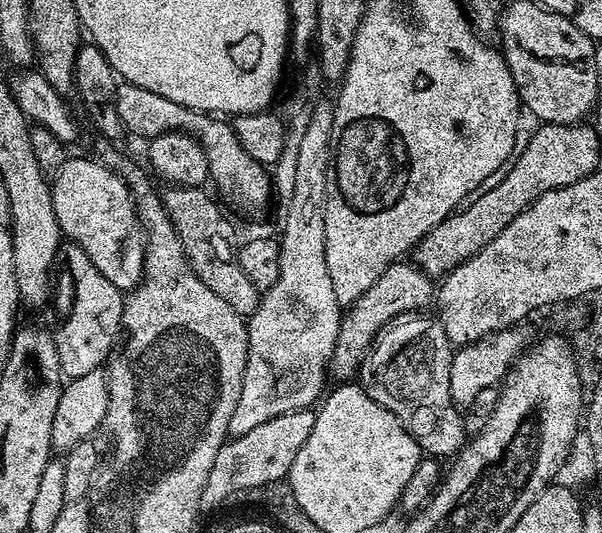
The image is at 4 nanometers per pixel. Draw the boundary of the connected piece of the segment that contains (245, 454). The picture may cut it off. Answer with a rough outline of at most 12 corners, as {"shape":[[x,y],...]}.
{"shape":[[315,408],[225,440],[201,510],[285,480],[314,431]]}

